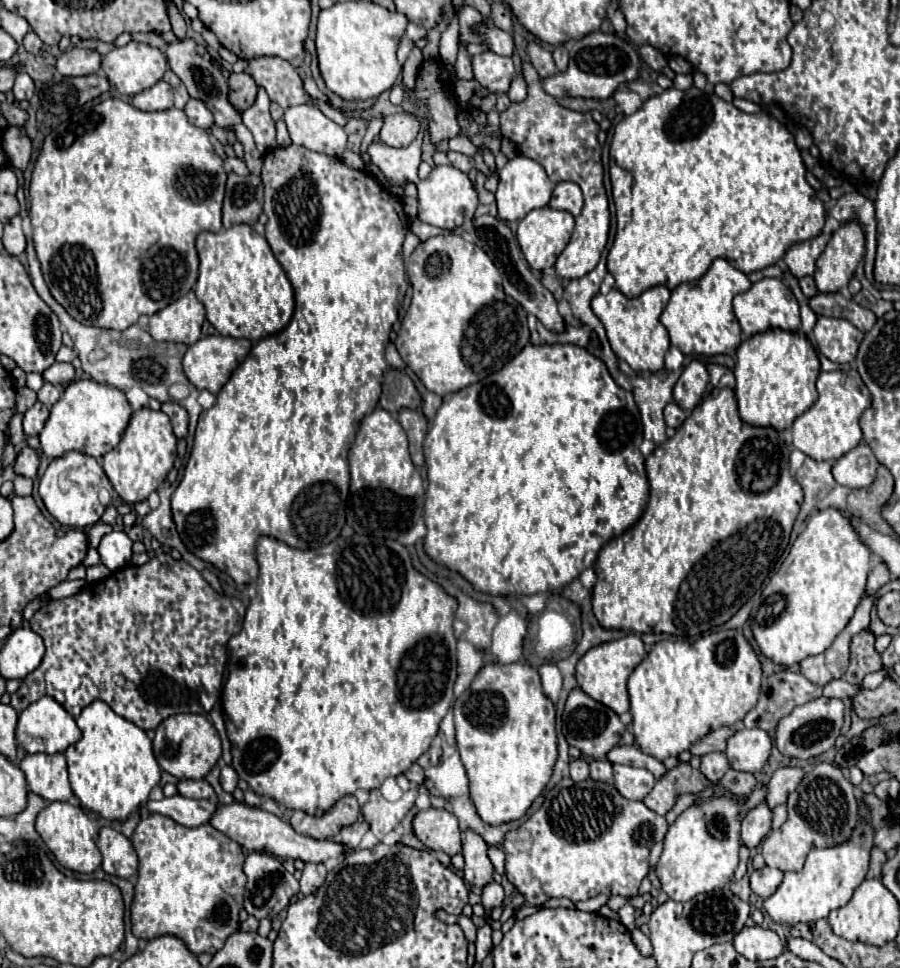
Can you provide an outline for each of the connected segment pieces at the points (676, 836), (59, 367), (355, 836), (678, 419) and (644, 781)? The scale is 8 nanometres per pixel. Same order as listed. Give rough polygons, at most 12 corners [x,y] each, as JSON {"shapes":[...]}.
{"shapes":[[[767,792],[687,808],[663,840],[661,890],[675,902],[723,888],[739,826]],[[55,362],[43,372],[51,384],[69,384],[75,380],[75,368]],[[359,818],[355,824],[341,828],[333,840],[345,844],[351,852],[359,846],[369,830],[367,822]],[[675,402],[665,406],[667,426],[679,428],[685,412]],[[615,764],[615,788],[643,800],[655,786],[645,768]]]}

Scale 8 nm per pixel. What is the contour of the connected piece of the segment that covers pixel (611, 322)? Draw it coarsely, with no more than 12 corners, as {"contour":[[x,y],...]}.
{"contour":[[665,286],[591,302],[619,360],[639,374],[663,368]]}

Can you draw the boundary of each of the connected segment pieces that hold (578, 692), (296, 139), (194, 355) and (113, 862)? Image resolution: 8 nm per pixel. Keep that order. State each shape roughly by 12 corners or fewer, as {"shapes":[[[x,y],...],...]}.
{"shapes":[[[581,688],[563,710],[565,738],[589,758],[607,756],[625,730]],[[315,106],[285,110],[293,144],[341,158],[347,134]],[[205,336],[183,358],[195,388],[217,394],[251,340]],[[111,826],[99,830],[101,868],[133,878],[137,852],[129,838]]]}

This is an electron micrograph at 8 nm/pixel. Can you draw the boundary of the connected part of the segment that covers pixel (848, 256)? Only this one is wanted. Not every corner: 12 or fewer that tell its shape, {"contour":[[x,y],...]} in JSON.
{"contour":[[845,222],[817,260],[821,294],[845,288],[865,252],[857,222]]}

